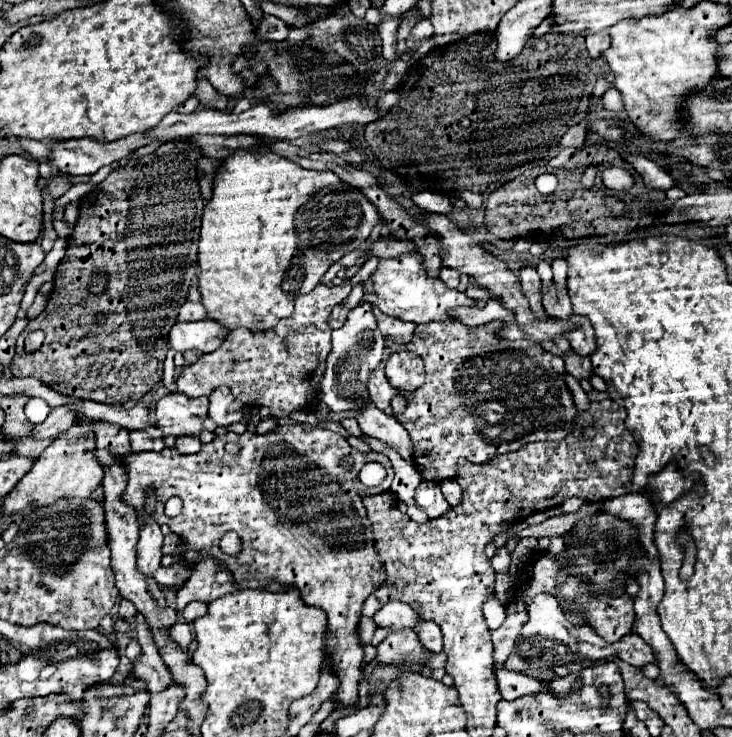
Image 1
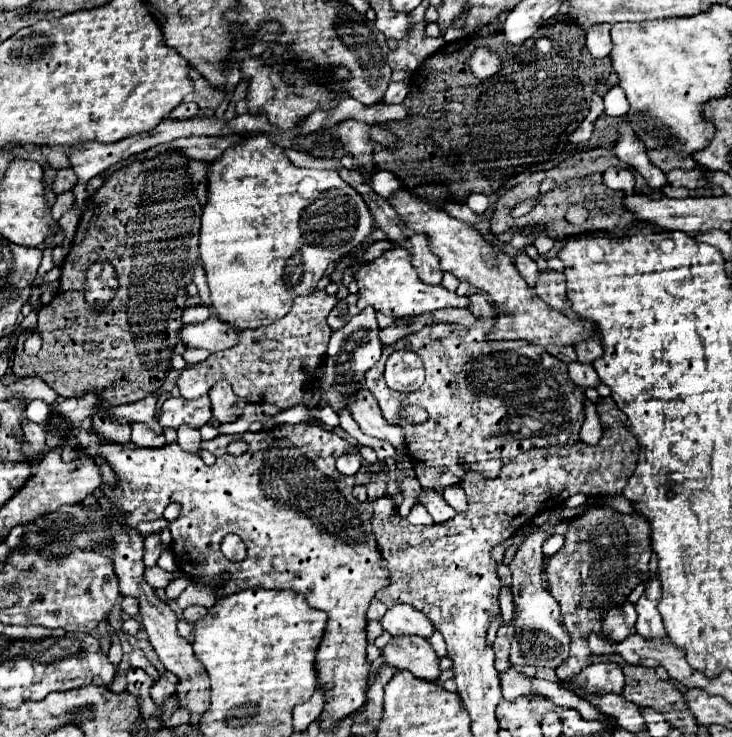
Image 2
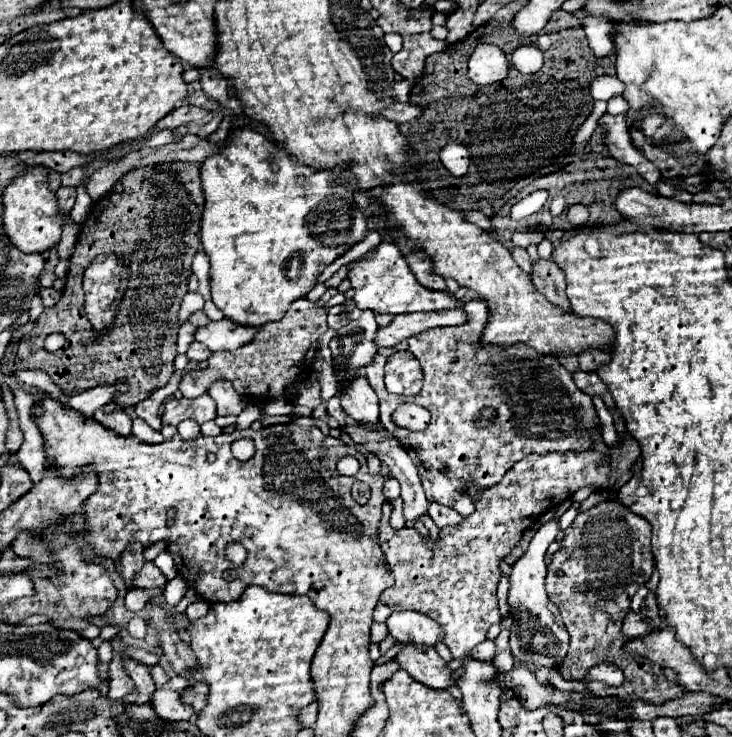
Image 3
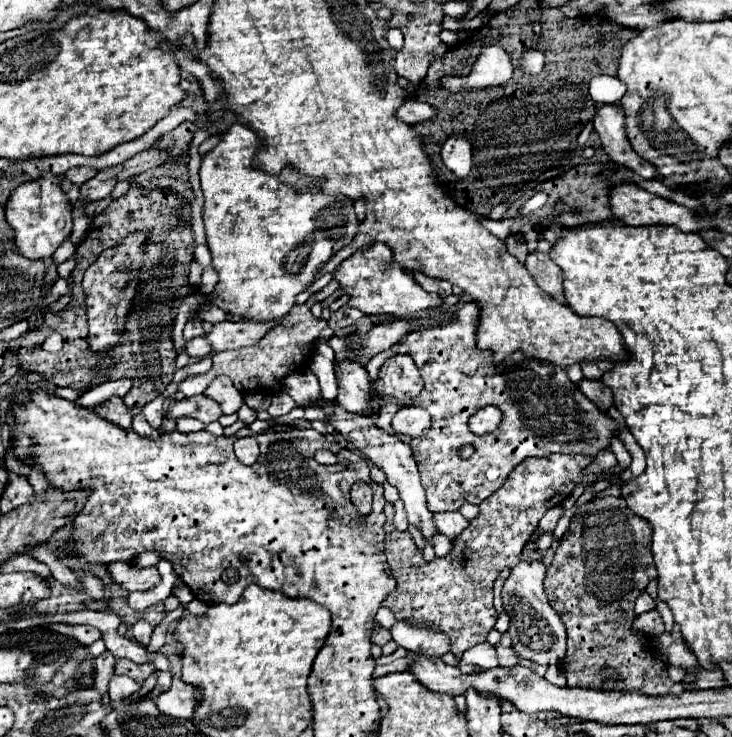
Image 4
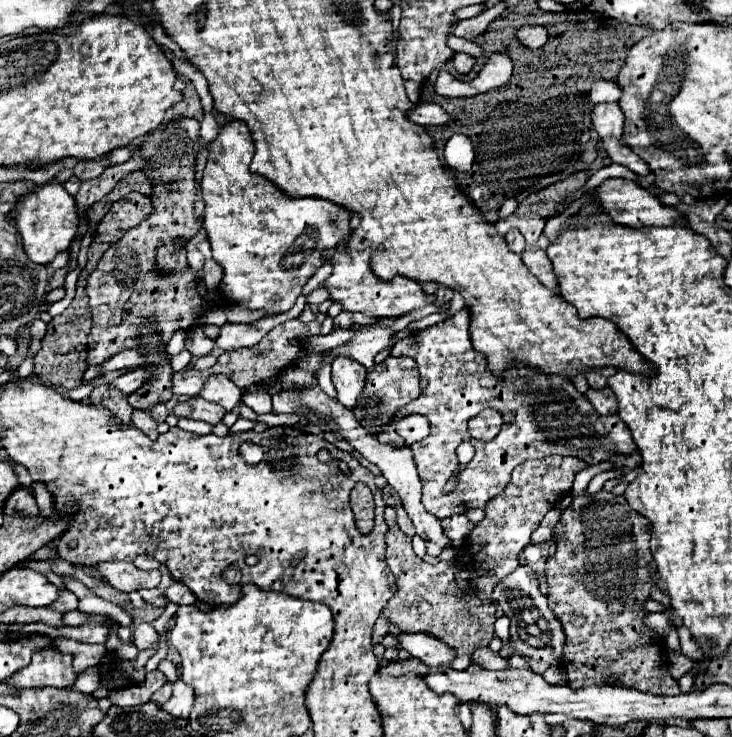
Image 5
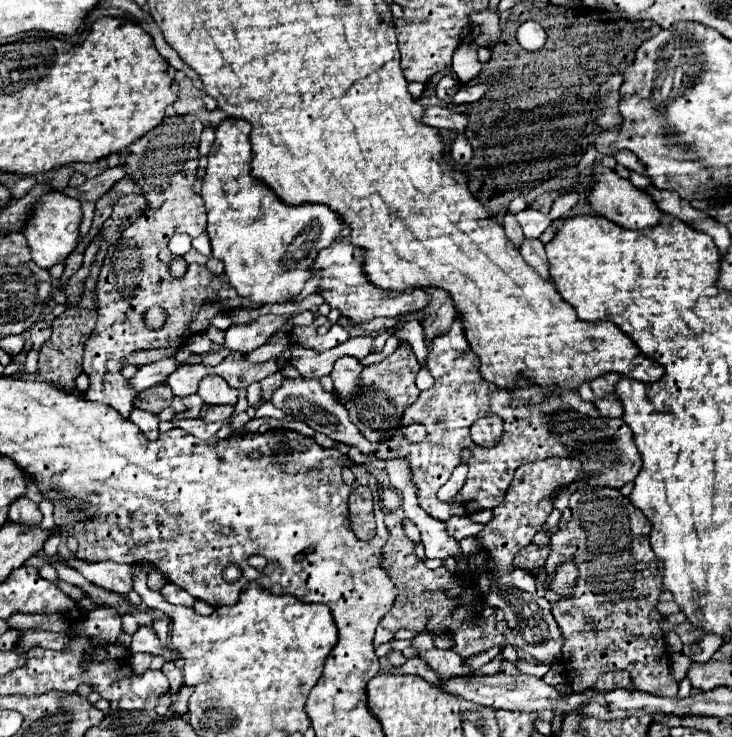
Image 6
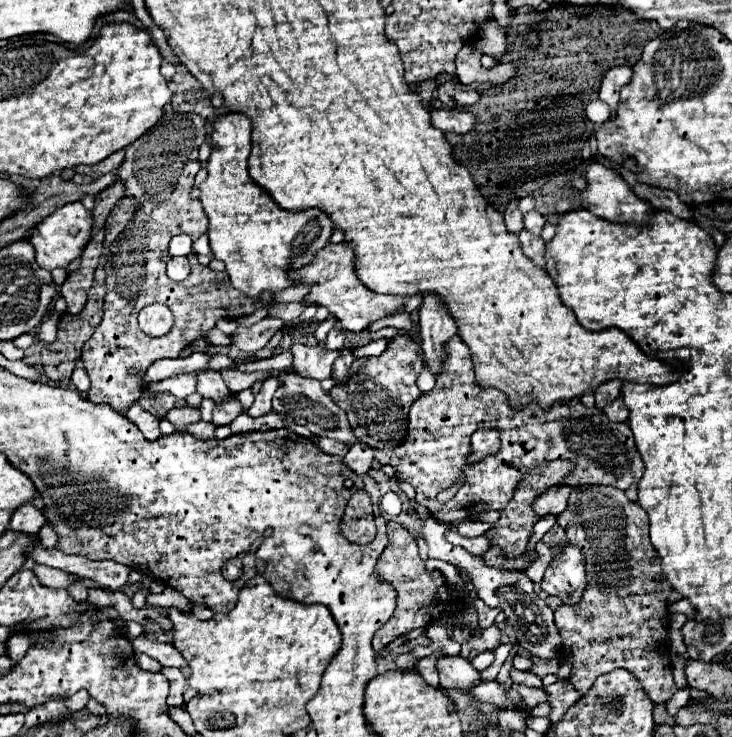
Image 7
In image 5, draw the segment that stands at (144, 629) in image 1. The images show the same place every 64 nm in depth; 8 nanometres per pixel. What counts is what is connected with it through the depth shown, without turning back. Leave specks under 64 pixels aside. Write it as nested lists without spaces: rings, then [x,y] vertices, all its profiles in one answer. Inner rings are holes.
[[[178,680],[174,684],[174,694],[172,698],[162,706],[168,714],[172,716],[178,716],[178,718],[188,718],[188,712],[192,710],[192,704],[194,704],[194,692],[192,692],[192,686],[184,684],[182,680]]]

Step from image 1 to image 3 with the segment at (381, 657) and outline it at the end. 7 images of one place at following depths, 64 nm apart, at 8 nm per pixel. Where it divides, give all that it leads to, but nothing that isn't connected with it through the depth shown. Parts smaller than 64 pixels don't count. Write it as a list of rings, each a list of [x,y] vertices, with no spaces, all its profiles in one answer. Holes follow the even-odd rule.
[[[404,644],[402,652],[396,656],[396,662],[402,670],[412,674],[414,680],[430,688],[448,690],[456,684],[452,670],[434,648],[412,648],[412,644]]]

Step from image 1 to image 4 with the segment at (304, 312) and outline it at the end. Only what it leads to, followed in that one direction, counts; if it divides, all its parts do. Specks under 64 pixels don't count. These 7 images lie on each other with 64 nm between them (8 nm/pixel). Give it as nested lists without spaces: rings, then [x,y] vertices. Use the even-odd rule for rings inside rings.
[[[306,304],[302,306],[294,306],[292,312],[274,328],[270,330],[258,344],[248,346],[248,348],[240,348],[236,352],[228,350],[228,352],[216,352],[212,354],[214,364],[206,374],[198,374],[198,376],[188,376],[186,380],[182,380],[178,384],[178,390],[190,398],[196,394],[202,394],[206,390],[206,386],[220,374],[228,376],[236,388],[240,388],[240,392],[276,392],[278,390],[278,378],[284,378],[290,370],[302,370],[306,368],[306,362],[310,360],[312,352],[314,352],[314,342],[320,336],[320,332],[326,328],[326,320],[322,318],[314,318],[310,308]]]

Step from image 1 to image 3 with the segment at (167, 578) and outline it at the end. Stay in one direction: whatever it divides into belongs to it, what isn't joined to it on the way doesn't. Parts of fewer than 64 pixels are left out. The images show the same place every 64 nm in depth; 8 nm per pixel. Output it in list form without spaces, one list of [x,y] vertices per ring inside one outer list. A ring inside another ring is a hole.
[[[146,562],[132,580],[132,588],[162,588],[164,584],[166,584],[164,574],[152,562]]]

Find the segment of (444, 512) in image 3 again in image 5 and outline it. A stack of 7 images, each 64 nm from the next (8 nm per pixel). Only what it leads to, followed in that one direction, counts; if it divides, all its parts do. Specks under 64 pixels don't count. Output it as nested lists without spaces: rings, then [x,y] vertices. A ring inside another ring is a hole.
[[[456,514],[456,516],[444,518],[442,528],[444,528],[444,534],[454,542],[454,548],[460,548],[464,538],[474,530],[474,524],[464,514]]]

